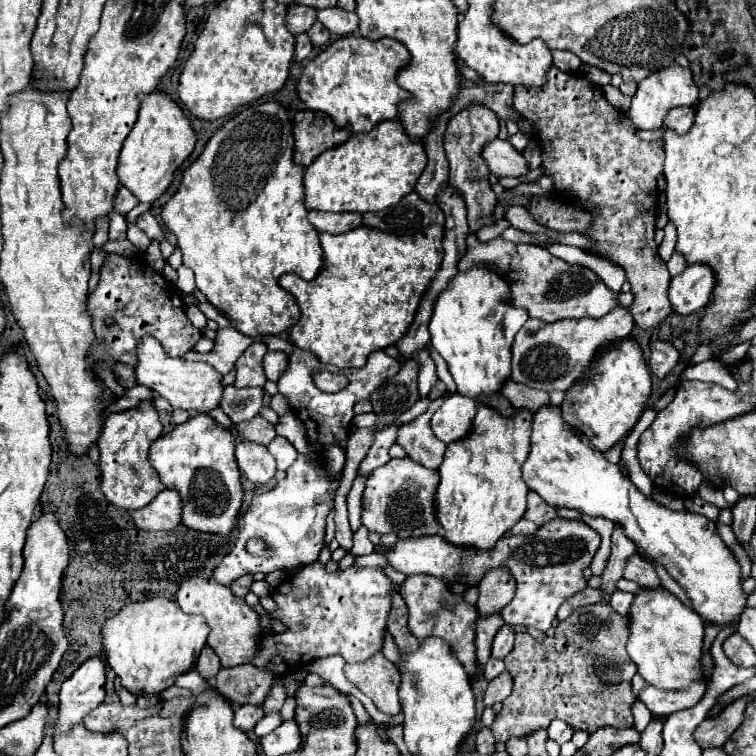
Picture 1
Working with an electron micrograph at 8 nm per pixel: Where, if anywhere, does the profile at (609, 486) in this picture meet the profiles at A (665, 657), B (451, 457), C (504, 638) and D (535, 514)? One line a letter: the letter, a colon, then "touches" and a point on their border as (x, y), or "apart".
A: touches (698, 614)
B: touches (528, 454)
C: apart
D: touches (543, 498)

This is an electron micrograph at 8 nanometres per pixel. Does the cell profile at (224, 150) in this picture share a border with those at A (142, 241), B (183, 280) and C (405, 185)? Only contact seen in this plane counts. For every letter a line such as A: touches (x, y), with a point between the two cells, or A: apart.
A: apart
B: touches (192, 272)
C: touches (303, 190)

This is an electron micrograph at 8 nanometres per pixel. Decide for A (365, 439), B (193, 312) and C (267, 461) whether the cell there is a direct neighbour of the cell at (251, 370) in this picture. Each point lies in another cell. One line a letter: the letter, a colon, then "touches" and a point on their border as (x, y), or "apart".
A: apart
B: apart
C: apart

